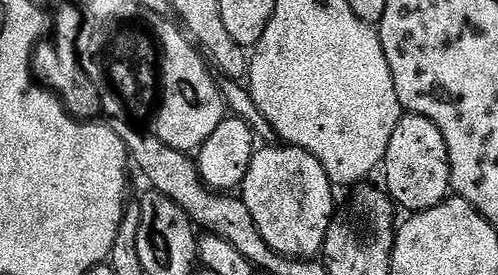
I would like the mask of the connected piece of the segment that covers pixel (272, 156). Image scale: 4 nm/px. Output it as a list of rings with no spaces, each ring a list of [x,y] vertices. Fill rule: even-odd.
[[[283,143],[265,144],[257,148],[252,156],[250,171],[246,171],[246,179],[242,186],[242,200],[250,207],[250,215],[254,218],[254,227],[266,239],[266,243],[276,253],[289,259],[312,259],[323,250],[326,231],[332,226],[336,209],[336,197],[332,181],[326,175],[322,163],[314,159],[297,145]]]

